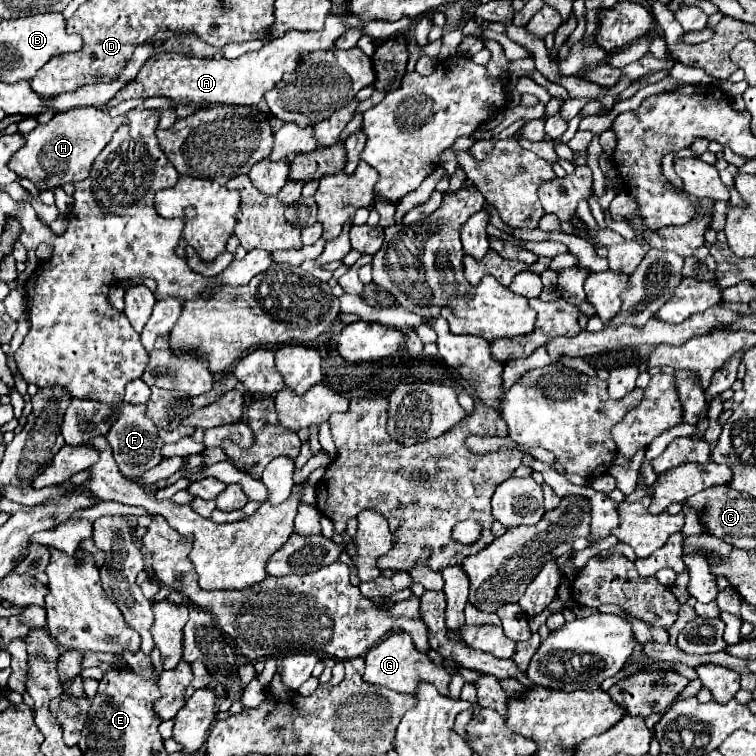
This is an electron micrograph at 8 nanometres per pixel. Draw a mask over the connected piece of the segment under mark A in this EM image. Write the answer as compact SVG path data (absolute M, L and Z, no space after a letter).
M332 14L326 18L326 24L318 32L298 32L290 30L282 38L272 38L264 44L264 48L256 52L248 52L236 60L226 58L188 58L182 54L158 52L150 60L144 62L136 78L122 88L114 98L108 100L106 108L114 108L130 98L150 98L150 96L164 96L176 104L200 104L200 106L214 106L214 104L258 104L262 96L272 90L284 72L292 72L298 66L300 52L314 52L314 50L332 50L334 40L348 30L340 14Z

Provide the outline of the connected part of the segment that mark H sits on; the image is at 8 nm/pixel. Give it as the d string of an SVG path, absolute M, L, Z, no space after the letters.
M74 108L68 112L54 114L48 124L38 124L28 136L26 144L10 158L8 166L18 174L18 178L28 178L34 186L42 190L54 190L68 182L78 182L88 178L90 168L102 148L110 142L112 134L126 118L110 118L104 108Z

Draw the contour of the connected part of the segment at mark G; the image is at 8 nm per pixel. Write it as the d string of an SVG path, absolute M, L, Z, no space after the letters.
M394 632L390 634L386 640L382 640L376 648L372 648L366 656L366 672L364 672L364 680L370 682L370 684L378 684L378 686L384 686L388 690L394 690L394 692L400 692L400 694L416 694L418 690L418 684L420 682L428 682L428 684L434 684L436 690L442 694L442 696L448 696L448 684L450 684L450 674L434 664L426 654L418 652L412 644L412 638L406 634L406 632Z

